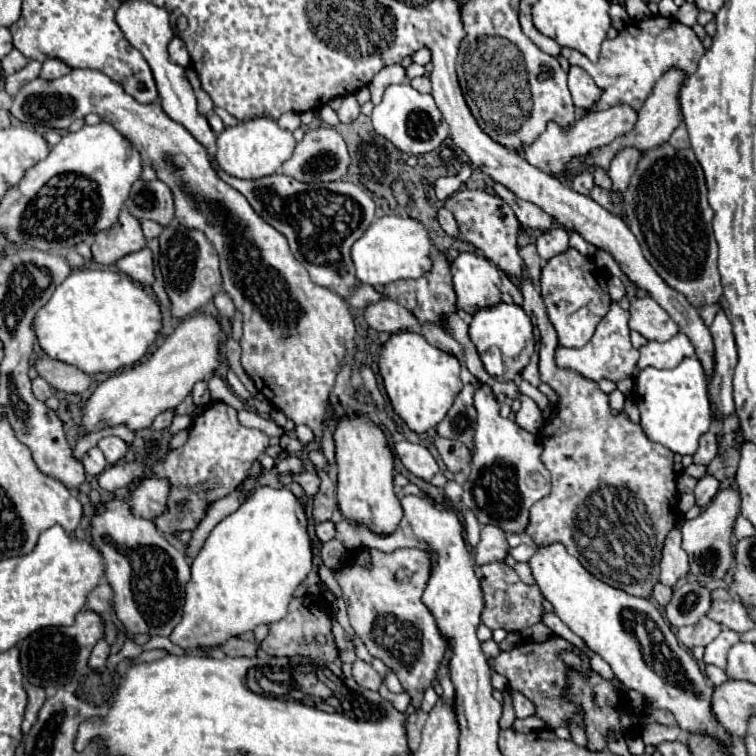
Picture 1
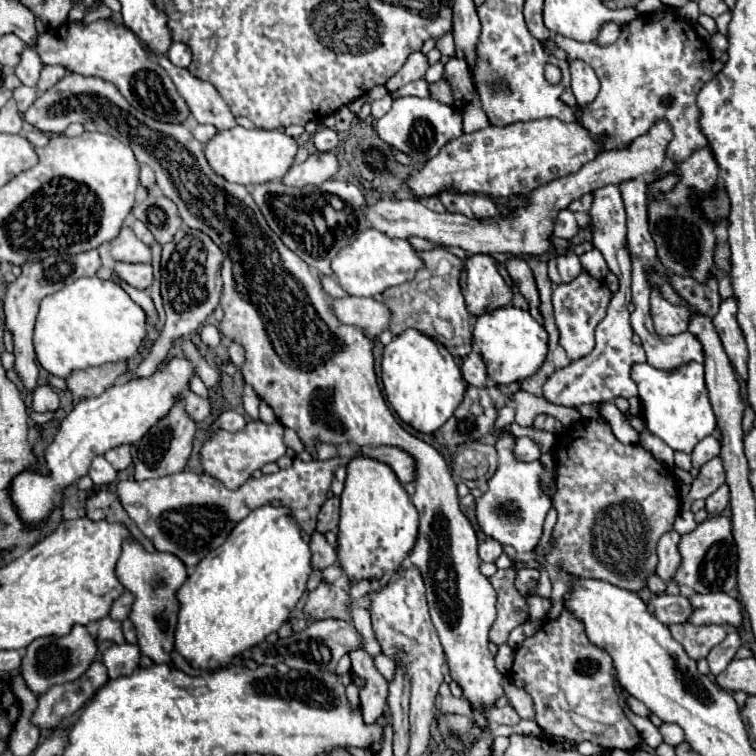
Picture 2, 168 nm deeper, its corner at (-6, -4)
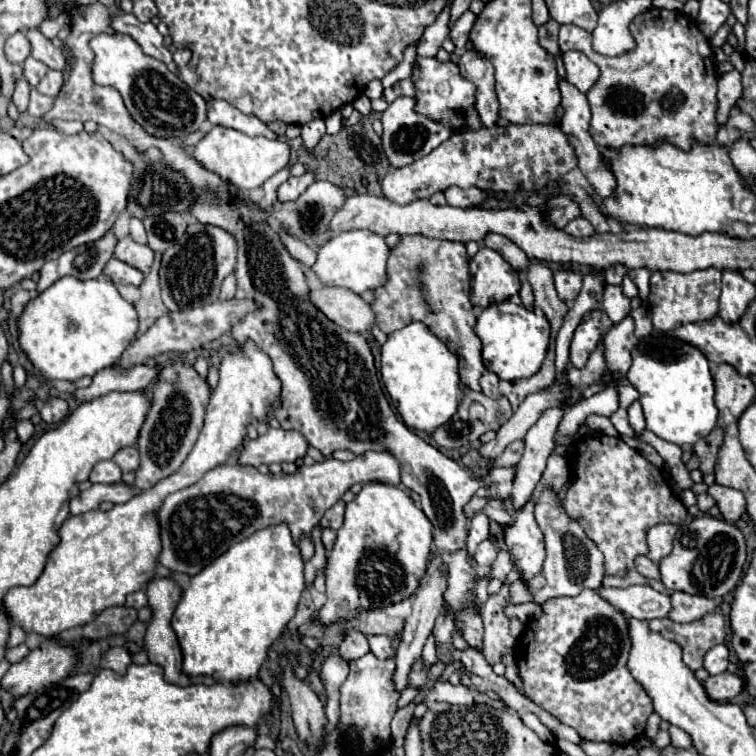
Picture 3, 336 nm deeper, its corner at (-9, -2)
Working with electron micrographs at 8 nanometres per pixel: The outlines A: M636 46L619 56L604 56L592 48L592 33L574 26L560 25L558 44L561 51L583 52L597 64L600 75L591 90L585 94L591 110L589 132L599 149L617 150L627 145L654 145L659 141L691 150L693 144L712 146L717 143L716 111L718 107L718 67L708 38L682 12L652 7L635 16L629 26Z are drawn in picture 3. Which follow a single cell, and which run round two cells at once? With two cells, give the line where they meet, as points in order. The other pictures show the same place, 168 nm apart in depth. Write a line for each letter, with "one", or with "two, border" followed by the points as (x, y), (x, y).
A: one

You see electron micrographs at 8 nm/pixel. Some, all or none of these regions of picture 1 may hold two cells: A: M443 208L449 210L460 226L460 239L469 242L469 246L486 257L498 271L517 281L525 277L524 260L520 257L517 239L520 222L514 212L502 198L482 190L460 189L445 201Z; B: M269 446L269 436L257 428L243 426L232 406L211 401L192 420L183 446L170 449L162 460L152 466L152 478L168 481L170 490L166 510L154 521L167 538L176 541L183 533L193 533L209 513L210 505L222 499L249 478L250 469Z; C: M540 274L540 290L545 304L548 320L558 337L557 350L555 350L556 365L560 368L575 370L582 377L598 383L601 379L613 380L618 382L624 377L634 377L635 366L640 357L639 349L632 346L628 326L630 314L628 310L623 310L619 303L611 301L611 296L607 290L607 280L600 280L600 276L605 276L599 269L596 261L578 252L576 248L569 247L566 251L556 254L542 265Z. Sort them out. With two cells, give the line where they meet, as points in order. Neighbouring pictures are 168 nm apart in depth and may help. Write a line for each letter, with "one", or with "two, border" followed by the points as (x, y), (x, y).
A: one
B: one
C: two, border (611, 301), (609, 310), (599, 320), (588, 341), (580, 347), (558, 345)

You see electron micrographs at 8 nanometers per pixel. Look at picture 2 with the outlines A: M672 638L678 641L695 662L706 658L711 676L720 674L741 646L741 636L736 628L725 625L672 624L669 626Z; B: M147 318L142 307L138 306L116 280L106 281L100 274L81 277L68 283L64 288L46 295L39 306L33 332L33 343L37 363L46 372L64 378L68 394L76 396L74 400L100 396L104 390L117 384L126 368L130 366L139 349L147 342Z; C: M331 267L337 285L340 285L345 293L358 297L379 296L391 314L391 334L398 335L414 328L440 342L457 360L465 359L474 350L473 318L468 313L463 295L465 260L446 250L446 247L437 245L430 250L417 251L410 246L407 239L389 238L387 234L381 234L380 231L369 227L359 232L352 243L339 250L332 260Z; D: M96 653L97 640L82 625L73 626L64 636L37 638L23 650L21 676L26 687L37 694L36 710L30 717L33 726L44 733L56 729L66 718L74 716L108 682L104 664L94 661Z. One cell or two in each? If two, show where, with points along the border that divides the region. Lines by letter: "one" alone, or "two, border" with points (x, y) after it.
A: two, border (728, 629), (725, 636), (707, 654), (707, 657)
B: two, border (129, 362), (119, 360), (76, 369), (66, 379)
C: two, border (417, 251), (417, 256), (422, 264), (415, 272), (413, 278), (387, 287), (379, 296)
D: two, border (93, 660), (77, 678), (65, 683), (51, 685), (37, 695)

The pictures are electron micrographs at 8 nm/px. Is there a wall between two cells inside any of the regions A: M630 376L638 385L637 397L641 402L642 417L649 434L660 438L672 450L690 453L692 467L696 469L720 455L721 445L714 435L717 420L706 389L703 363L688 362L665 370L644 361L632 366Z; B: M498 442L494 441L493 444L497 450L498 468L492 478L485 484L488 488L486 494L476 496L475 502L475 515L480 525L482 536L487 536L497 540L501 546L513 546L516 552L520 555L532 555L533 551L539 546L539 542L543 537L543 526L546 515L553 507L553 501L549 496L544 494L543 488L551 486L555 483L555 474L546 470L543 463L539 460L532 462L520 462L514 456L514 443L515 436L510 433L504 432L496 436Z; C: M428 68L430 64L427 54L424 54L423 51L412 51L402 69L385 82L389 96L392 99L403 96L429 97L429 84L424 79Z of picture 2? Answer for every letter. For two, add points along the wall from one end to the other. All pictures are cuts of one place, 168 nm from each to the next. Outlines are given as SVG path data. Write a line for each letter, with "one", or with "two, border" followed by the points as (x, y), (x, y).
A: two, border (713, 434), (703, 437), (693, 447), (691, 453)
B: one
C: two, border (423, 79), (408, 81), (404, 85), (388, 92)

